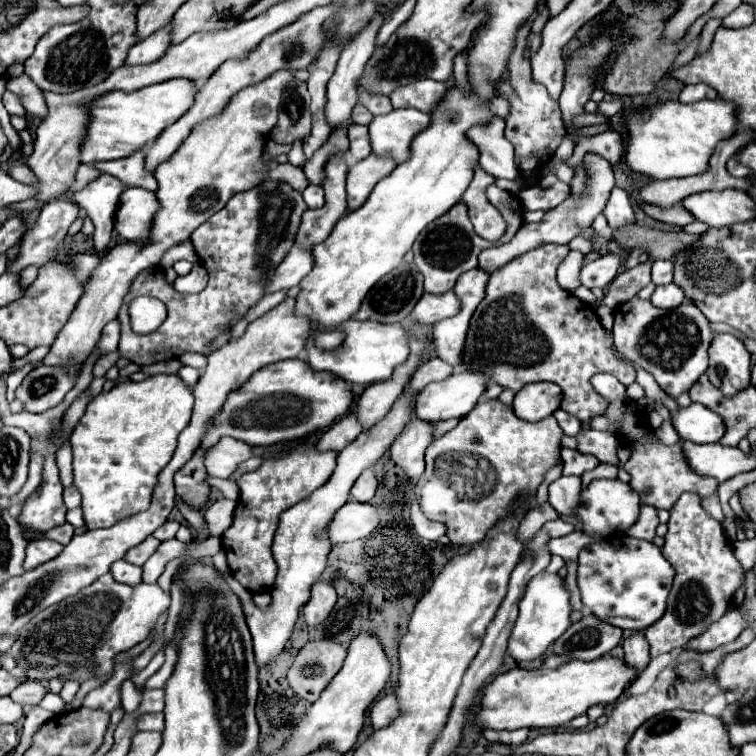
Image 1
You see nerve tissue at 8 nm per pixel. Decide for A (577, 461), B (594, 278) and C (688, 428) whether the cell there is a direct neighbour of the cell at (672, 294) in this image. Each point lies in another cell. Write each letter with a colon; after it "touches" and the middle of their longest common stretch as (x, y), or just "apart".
A: apart
B: apart
C: apart

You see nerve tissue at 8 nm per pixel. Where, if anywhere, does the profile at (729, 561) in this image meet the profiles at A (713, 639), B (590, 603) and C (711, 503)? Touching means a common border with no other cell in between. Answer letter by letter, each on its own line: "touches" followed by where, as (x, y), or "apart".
A: touches (705, 631)
B: touches (670, 588)
C: touches (708, 512)

